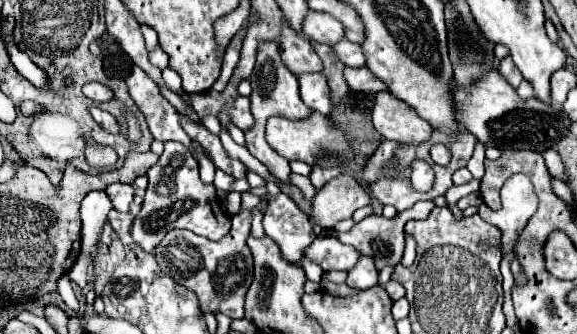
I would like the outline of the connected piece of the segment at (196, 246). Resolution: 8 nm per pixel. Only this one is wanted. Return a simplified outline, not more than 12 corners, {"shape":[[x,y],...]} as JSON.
{"shape":[[251,218],[211,242],[169,230],[155,258],[201,312],[243,318]]}

